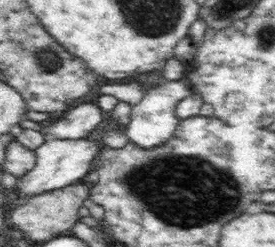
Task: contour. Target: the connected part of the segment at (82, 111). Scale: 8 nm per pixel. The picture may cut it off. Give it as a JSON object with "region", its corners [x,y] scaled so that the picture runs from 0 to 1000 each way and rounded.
{"region":[[[324,401],[276,413],[175,522],[215,563],[316,555],[375,490],[375,445]]]}

